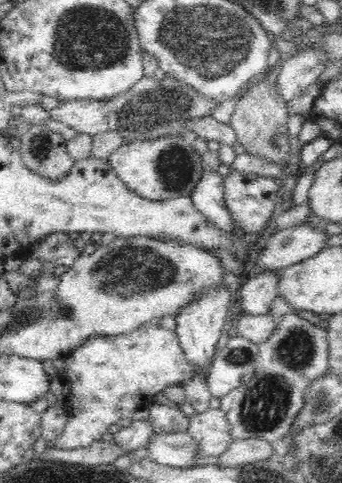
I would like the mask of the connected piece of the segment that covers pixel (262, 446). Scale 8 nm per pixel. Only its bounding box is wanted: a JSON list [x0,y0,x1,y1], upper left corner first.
[217,438,275,466]

